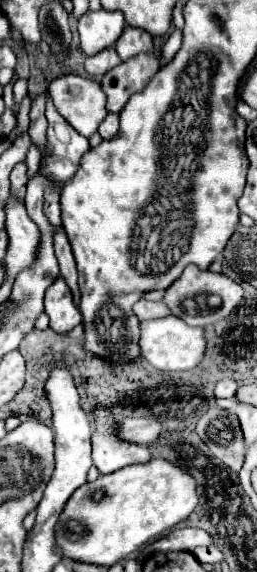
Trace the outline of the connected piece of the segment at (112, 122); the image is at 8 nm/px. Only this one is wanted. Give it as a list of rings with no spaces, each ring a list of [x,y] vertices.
[[[107,114],[107,118],[99,126],[101,138],[109,140],[109,138],[117,136],[117,132],[119,132],[119,114]]]

